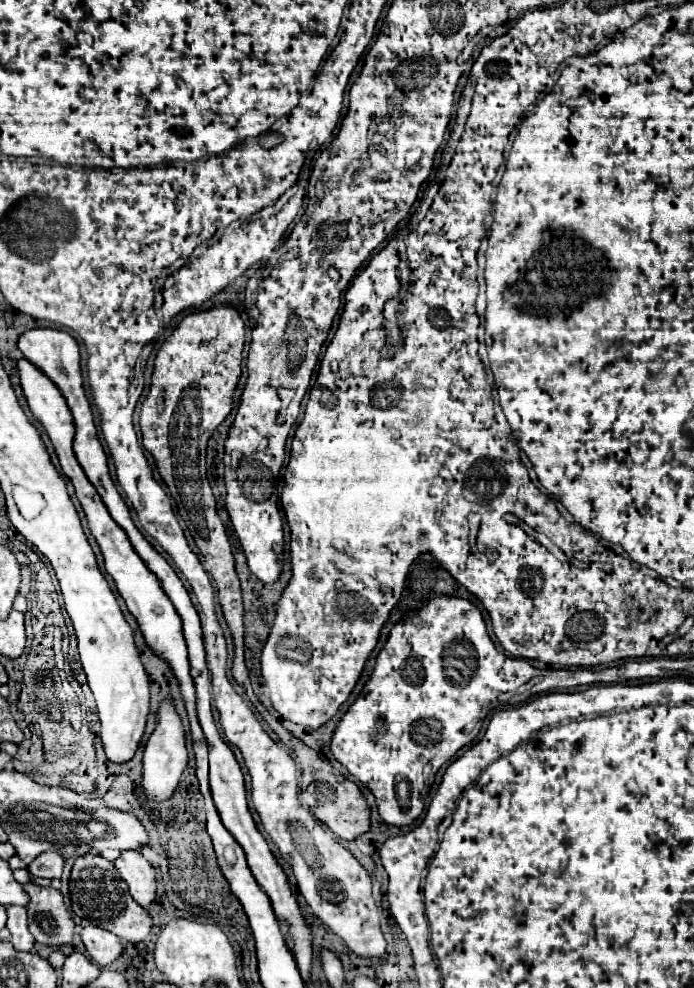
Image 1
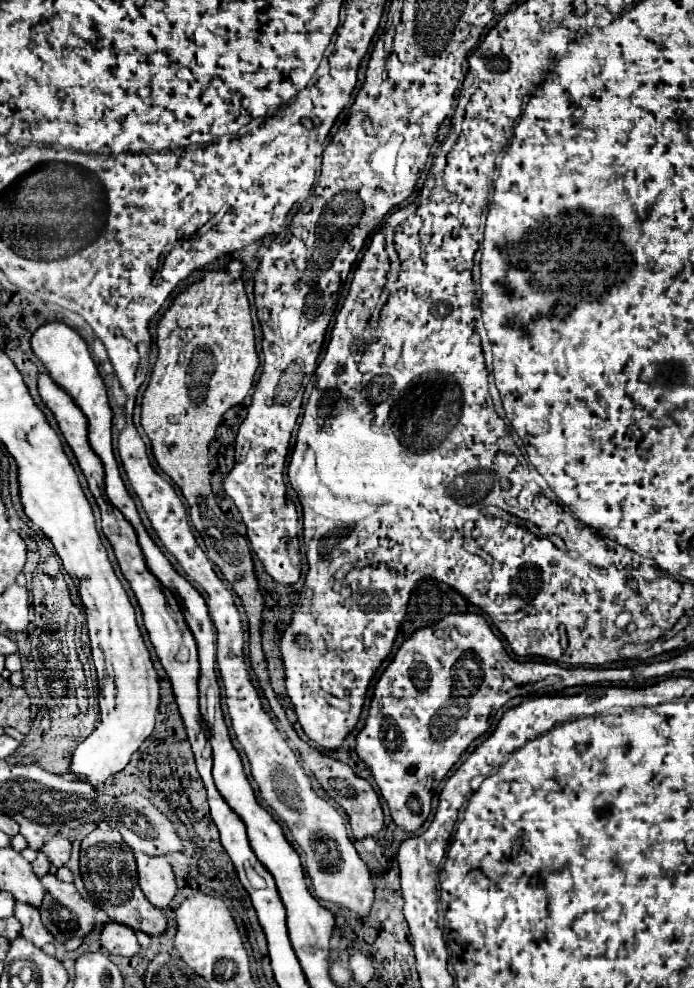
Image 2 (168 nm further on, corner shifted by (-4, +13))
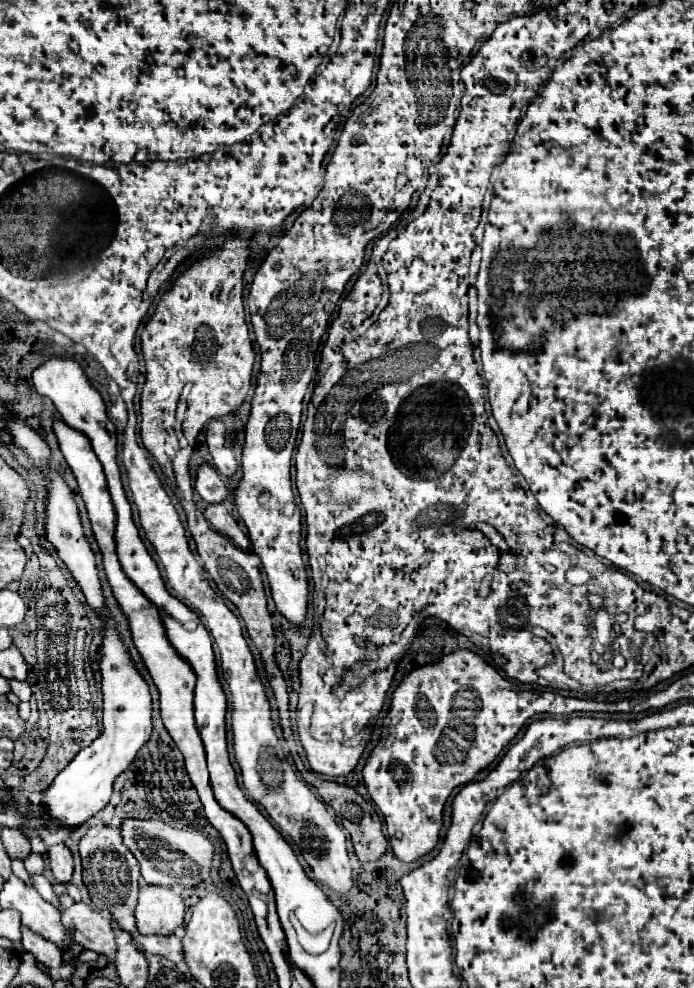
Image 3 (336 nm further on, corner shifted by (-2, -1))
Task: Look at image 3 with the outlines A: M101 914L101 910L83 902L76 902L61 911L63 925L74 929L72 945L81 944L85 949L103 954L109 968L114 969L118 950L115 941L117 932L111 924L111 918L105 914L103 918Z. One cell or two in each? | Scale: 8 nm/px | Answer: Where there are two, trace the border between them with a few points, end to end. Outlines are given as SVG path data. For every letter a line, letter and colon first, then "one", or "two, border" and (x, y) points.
A: one

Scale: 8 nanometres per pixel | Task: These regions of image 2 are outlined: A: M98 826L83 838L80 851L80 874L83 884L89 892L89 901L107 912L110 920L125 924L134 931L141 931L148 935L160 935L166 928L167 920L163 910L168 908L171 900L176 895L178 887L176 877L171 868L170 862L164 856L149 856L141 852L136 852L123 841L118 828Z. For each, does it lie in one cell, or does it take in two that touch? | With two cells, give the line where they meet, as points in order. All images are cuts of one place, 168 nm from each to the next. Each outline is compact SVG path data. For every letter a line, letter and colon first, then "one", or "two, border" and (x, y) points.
A: two, border (134, 851), (133, 856), (138, 886), (145, 897), (162, 911)

